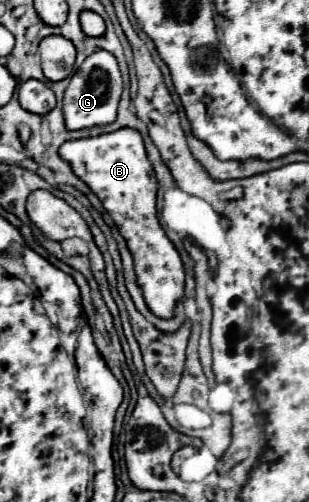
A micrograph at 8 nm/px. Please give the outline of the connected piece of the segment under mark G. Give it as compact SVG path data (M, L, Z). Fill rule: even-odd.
M108 51L92 53L90 57L86 57L86 61L74 73L74 77L70 79L70 85L64 93L62 113L64 113L66 129L76 131L76 129L88 129L88 127L114 123L120 95L122 95L122 75L120 75L114 55L110 55Z

